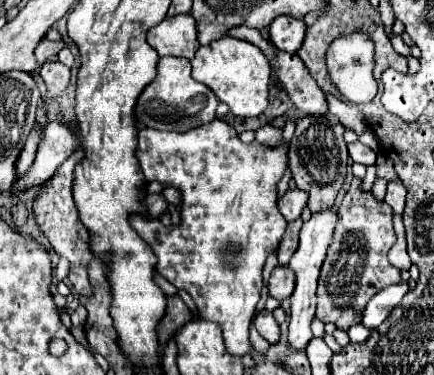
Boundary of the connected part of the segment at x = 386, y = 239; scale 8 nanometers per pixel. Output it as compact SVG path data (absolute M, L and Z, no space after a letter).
M353 177L351 189L339 207L333 241L327 249L327 259L323 261L317 287L315 315L323 323L335 323L345 331L351 325L361 323L361 313L377 291L401 281L399 271L387 259L389 249L397 241L393 229L393 209L385 201L375 199L371 191L363 191L361 183L361 177Z

